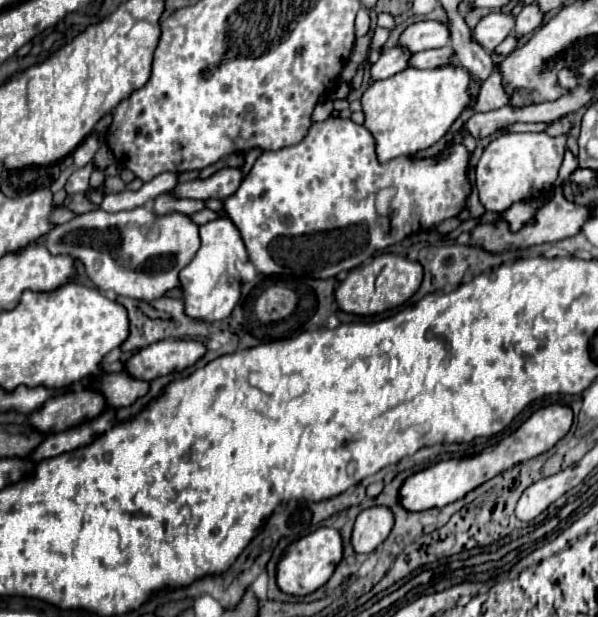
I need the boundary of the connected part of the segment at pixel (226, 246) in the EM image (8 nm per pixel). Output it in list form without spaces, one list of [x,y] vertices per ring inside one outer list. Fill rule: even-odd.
[[[227,216],[199,226],[199,238],[201,238],[201,248],[197,250],[195,258],[179,274],[183,300],[185,300],[185,312],[187,316],[205,320],[205,322],[223,320],[233,312],[235,304],[239,302],[241,280],[235,270],[235,264],[247,260],[247,250],[239,230]]]

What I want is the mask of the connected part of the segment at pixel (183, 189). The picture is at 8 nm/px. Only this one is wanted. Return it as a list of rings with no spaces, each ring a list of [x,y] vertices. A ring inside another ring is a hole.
[[[223,168],[209,176],[207,180],[193,180],[185,184],[177,184],[173,188],[175,198],[217,198],[225,200],[229,194],[237,192],[237,186],[241,184],[241,170],[237,168]]]

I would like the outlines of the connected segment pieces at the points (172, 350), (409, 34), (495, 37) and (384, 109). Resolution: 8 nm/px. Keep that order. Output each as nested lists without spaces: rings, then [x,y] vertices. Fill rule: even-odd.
[[[165,340],[143,348],[127,360],[127,372],[141,380],[155,380],[191,368],[203,358],[207,346],[199,340]]]
[[[415,22],[411,24],[403,34],[399,44],[407,46],[413,54],[421,50],[431,50],[431,48],[441,48],[449,44],[451,34],[449,26],[441,22]]]
[[[493,12],[475,26],[473,38],[485,48],[485,50],[495,50],[513,30],[515,14],[513,12]]]
[[[445,64],[433,70],[407,68],[391,78],[377,80],[361,98],[365,112],[365,128],[375,136],[379,162],[389,162],[397,156],[415,154],[437,144],[453,122],[473,100],[471,82],[477,80],[459,64]]]

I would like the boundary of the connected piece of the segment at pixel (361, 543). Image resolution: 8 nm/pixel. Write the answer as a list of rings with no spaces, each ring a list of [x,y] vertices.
[[[373,506],[363,510],[353,526],[351,546],[357,554],[373,552],[389,536],[393,528],[393,514],[385,506]]]

